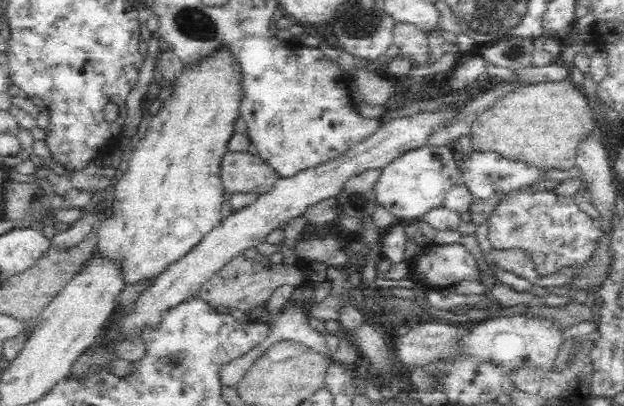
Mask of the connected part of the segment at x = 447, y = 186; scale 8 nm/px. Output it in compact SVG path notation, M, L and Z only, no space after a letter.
M445 145L442 147L421 146L404 152L393 159L385 168L376 185L376 195L385 206L393 209L399 216L411 219L420 217L443 202L444 194L462 182L453 155Z

